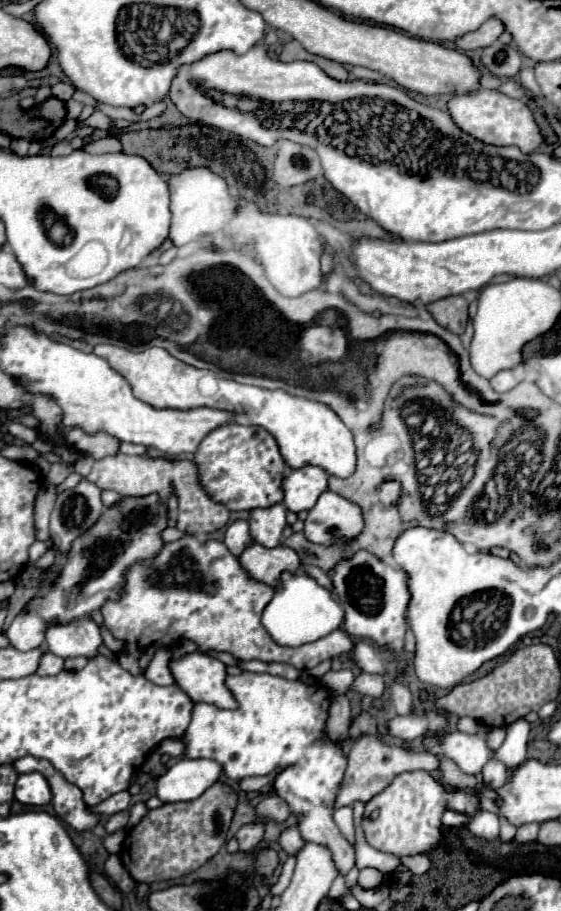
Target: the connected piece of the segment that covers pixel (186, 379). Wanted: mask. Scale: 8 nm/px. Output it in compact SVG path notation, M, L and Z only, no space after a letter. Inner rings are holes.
M99 343L93 349L95 355L109 361L131 385L133 395L143 403L157 409L197 409L211 407L233 413L233 423L259 425L267 429L281 449L285 463L291 469L305 465L317 465L335 477L349 477L355 471L355 445L353 435L339 419L339 415L325 403L311 401L307 397L295 397L283 389L263 389L255 385L243 385L233 379L223 379L209 369L197 369L175 359L167 349L151 347L141 353Z

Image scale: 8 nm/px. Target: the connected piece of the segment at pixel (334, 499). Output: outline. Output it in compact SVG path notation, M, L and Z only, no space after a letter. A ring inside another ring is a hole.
M323 491L305 519L305 537L329 545L335 539L355 537L363 529L361 509L333 491Z

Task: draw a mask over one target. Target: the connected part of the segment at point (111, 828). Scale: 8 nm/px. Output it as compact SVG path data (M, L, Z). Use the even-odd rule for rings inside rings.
M121 811L121 813L111 815L111 817L107 819L107 823L105 823L105 831L107 831L107 833L115 833L115 831L119 831L119 829L125 829L127 819L129 819L129 811Z

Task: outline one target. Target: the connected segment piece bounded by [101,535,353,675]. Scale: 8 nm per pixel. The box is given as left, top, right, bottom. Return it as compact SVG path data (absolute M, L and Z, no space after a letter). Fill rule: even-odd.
M187 535L175 543L167 543L155 559L133 565L127 573L123 599L105 603L101 613L113 637L125 641L121 667L133 675L145 673L155 649L169 647L179 639L195 641L201 651L227 651L245 661L281 661L299 671L313 669L325 659L343 657L353 649L343 629L301 647L281 647L273 643L261 625L261 613L271 597L273 589L249 579L237 557L221 541L199 541Z

